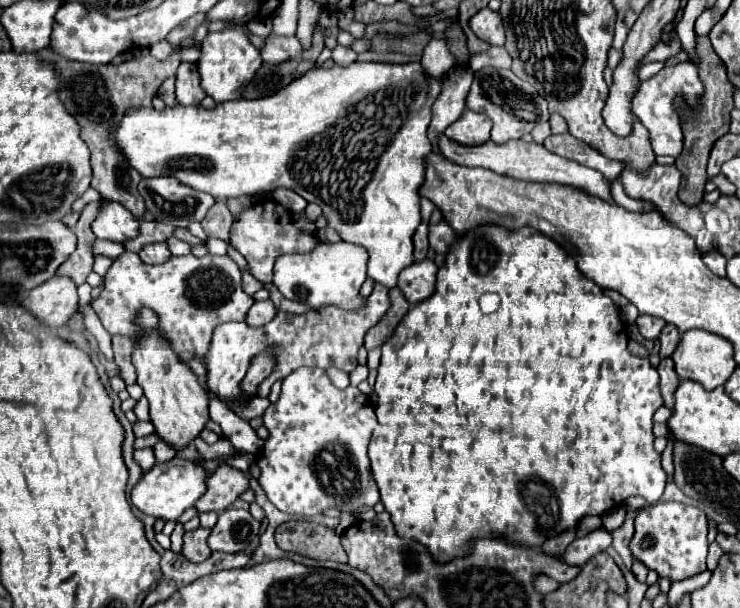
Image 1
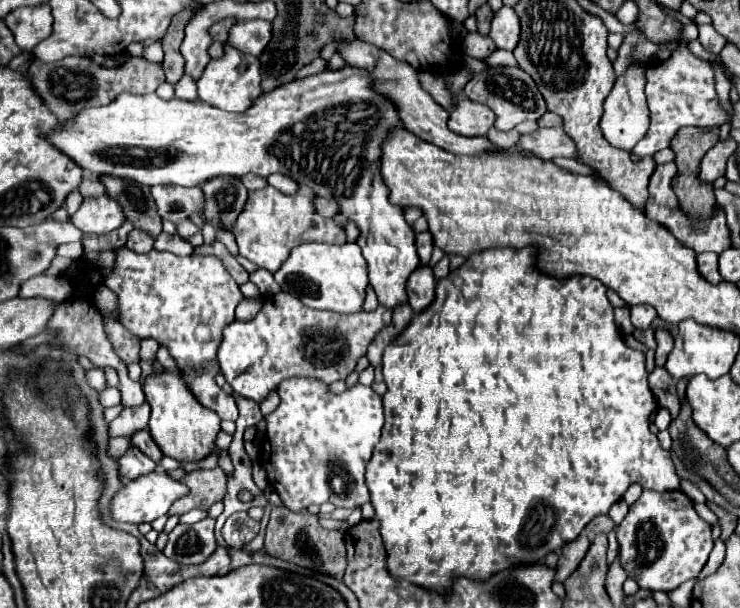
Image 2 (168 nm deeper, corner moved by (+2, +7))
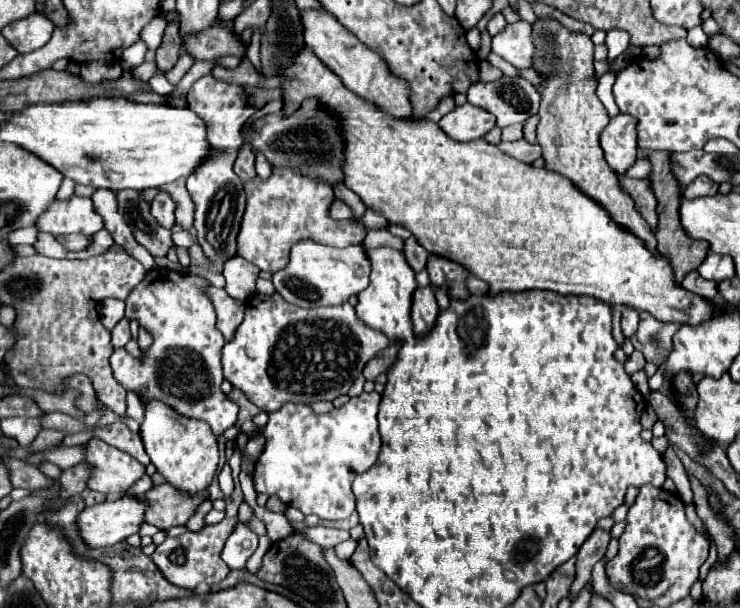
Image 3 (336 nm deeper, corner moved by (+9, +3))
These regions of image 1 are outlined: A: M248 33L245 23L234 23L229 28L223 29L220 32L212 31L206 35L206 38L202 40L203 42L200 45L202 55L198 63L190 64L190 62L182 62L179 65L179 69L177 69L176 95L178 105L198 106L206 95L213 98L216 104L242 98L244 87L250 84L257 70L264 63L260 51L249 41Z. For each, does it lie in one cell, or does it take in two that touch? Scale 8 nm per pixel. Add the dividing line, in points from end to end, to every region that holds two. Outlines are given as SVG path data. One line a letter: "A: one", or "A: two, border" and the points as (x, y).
A: two, border (198, 63), (200, 85), (206, 94)

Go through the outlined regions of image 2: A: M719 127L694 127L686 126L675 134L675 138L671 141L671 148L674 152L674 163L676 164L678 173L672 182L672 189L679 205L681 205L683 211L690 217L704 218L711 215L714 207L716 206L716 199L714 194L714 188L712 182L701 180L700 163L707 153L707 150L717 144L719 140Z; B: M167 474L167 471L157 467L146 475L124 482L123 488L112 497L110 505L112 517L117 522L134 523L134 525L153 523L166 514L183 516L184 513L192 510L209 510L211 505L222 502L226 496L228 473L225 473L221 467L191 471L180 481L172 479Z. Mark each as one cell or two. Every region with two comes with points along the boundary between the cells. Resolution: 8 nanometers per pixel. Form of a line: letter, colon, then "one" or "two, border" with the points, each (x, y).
A: one
B: two, border (179, 481), (189, 489), (188, 493), (180, 496), (170, 506), (168, 513)

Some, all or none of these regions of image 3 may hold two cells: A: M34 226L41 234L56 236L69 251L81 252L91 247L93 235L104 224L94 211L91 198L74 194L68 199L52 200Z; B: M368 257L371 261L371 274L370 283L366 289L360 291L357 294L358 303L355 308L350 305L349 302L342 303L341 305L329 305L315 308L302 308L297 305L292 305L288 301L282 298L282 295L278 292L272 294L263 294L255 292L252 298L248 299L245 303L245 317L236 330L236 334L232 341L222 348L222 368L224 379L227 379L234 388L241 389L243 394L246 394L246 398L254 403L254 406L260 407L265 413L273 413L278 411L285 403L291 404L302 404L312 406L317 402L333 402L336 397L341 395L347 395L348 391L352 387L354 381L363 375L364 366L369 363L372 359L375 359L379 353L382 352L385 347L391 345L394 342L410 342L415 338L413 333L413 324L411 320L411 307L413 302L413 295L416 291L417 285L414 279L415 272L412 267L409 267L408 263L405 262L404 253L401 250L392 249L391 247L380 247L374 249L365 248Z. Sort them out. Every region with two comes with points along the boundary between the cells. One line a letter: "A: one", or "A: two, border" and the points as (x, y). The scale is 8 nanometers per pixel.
A: two, border (92, 236), (72, 233), (57, 237)
B: two, border (355, 308), (355, 314), (370, 329), (379, 330), (390, 344)

